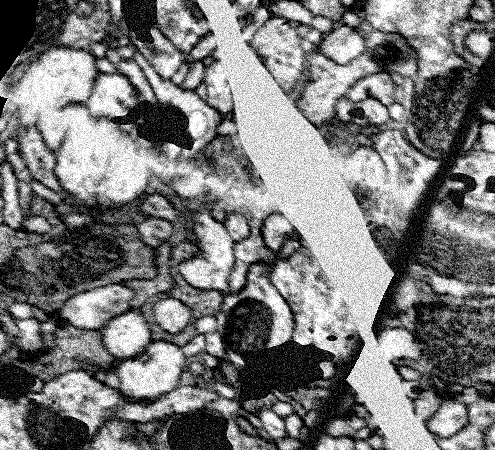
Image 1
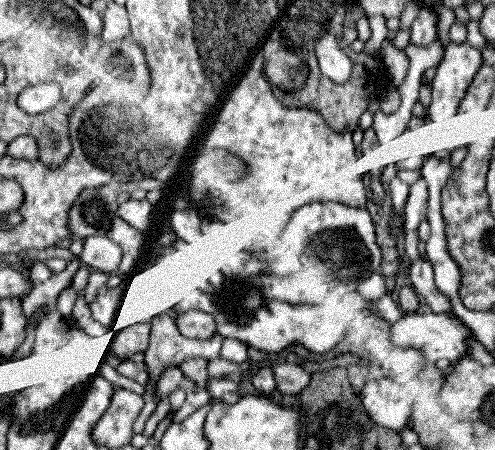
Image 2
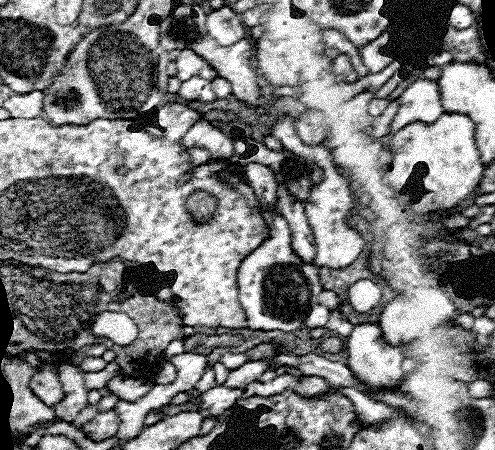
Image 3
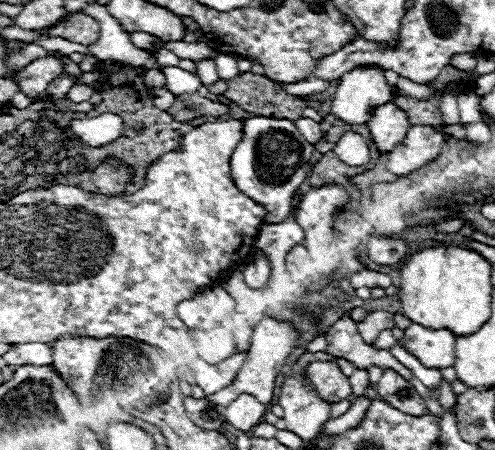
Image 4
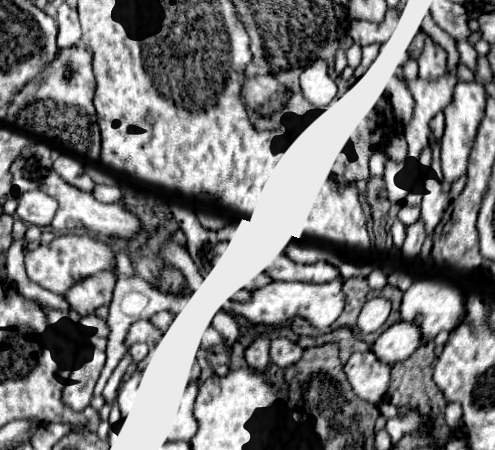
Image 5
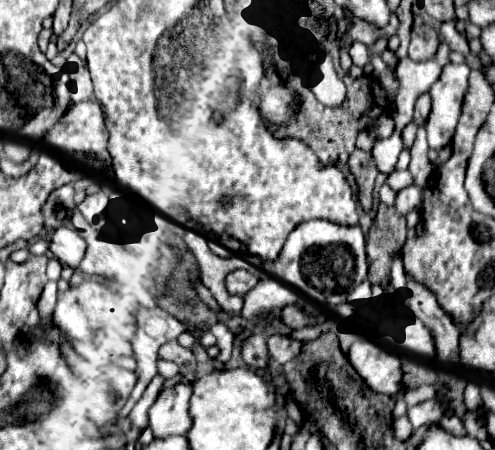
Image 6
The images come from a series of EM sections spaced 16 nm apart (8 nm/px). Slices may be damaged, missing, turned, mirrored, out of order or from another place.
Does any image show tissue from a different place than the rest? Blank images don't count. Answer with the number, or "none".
none

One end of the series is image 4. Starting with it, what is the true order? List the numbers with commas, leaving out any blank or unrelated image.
4, 6, 1, 5, 3, 2

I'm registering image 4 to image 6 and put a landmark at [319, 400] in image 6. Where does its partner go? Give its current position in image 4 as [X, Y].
[448, 196]

